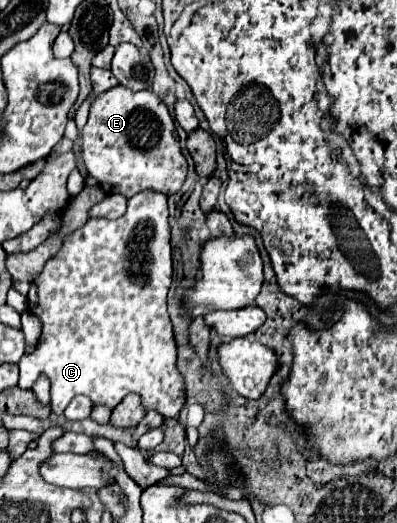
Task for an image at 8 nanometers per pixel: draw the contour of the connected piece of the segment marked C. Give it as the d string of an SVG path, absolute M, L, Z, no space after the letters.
M151 190L139 192L129 200L125 216L117 220L91 218L85 226L65 236L61 250L31 282L31 290L27 294L29 312L43 320L43 332L35 352L19 360L19 388L29 390L39 374L45 372L51 378L51 410L55 414L63 414L73 396L79 394L89 396L93 404L115 408L129 392L135 392L141 396L147 410L155 408L165 418L177 418L187 396L183 374L177 370L177 342L173 338L173 328L167 314L171 274L173 270L165 194Z

